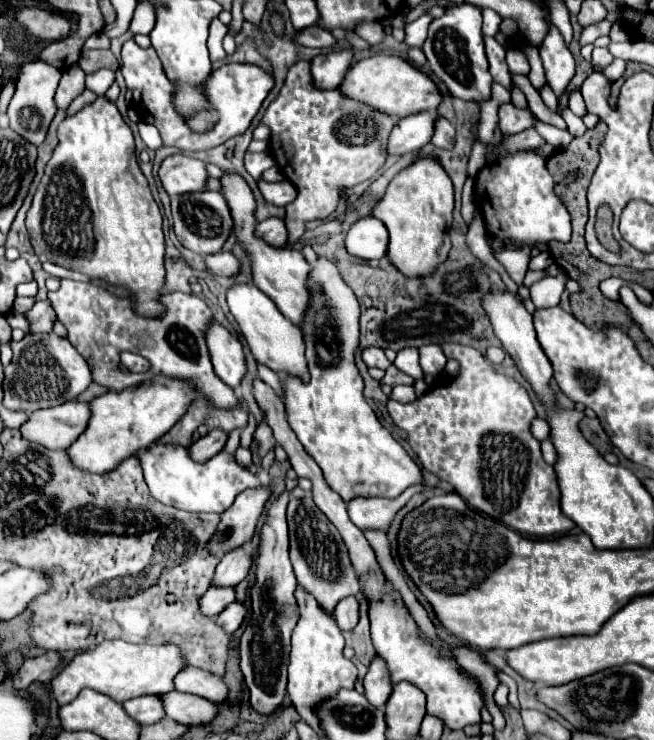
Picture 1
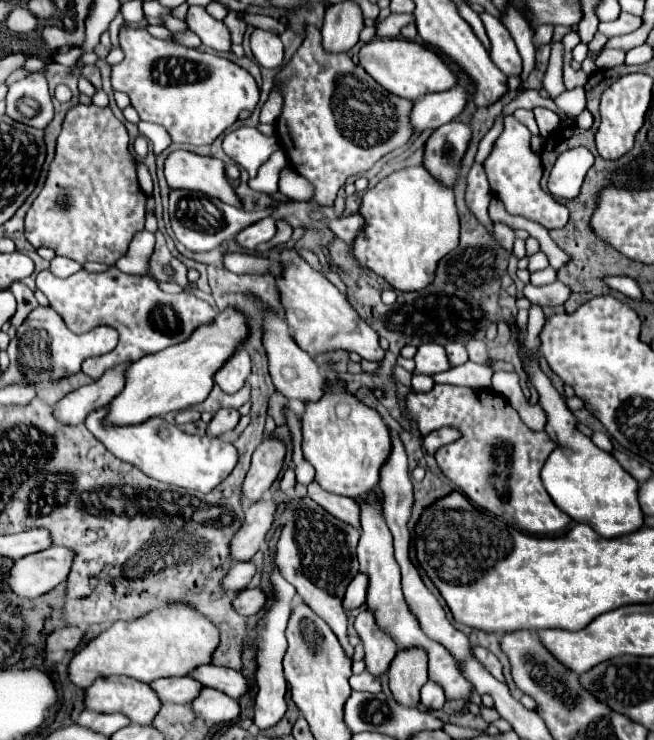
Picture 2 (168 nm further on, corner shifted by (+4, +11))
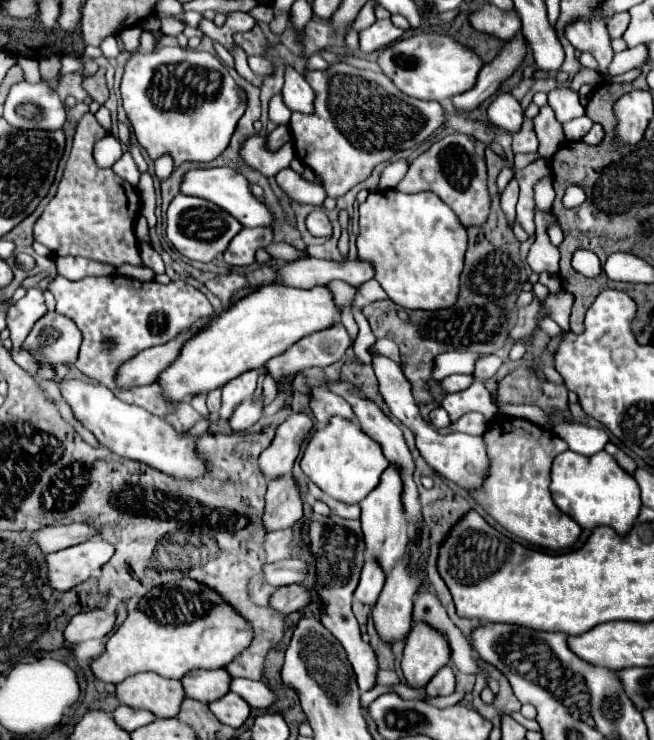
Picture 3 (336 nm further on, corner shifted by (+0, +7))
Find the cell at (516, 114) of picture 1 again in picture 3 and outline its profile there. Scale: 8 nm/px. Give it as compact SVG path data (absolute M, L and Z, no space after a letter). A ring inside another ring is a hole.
M541 107L541 113L533 119L535 123L535 133L539 137L539 153L545 159L551 159L557 149L561 149L561 145L565 143L565 135L563 135L563 127L559 125L559 121L555 119L551 107Z

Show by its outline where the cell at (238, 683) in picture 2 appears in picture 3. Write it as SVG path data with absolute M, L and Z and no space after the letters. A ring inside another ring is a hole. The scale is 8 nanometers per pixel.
M233 679L231 691L241 695L245 701L249 701L251 707L255 709L269 709L275 705L277 695L271 687L267 687L263 681L253 681L253 679Z

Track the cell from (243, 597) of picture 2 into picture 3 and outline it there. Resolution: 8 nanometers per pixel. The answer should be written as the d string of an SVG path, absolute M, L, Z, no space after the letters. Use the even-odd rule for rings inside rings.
M297 583L297 585L279 587L275 591L275 595L271 597L269 605L273 605L273 609L289 615L293 611L301 611L303 607L311 605L311 601L313 601L313 595L301 583Z

